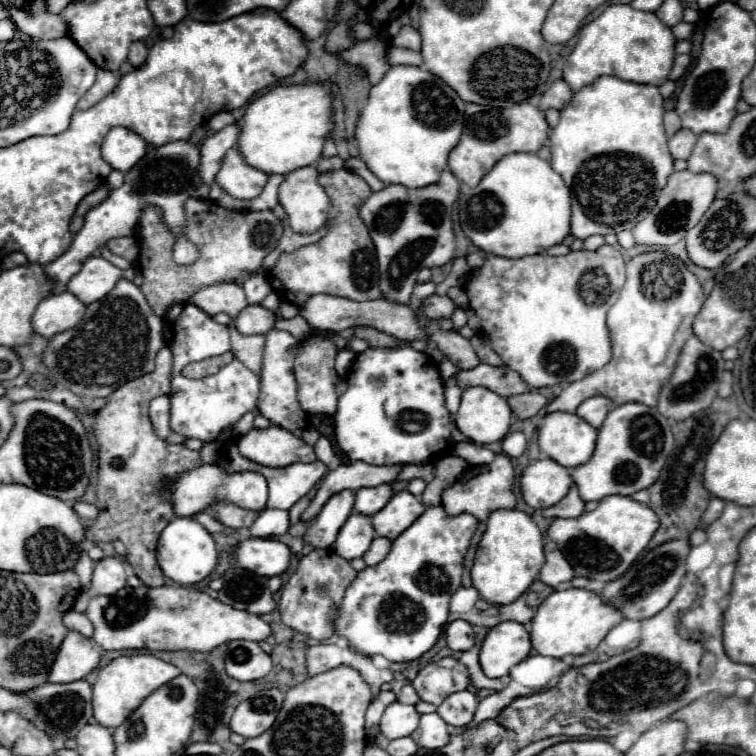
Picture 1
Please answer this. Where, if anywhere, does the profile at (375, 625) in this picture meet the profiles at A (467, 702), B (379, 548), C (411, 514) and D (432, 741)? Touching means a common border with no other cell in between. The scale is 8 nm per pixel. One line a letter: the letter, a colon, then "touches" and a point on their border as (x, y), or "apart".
A: apart
B: touches (383, 558)
C: touches (410, 525)
D: apart

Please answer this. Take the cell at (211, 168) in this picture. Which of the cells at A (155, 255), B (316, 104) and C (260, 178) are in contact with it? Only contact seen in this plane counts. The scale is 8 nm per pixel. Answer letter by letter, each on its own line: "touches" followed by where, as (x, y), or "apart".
A: touches (200, 198)
B: touches (238, 135)
C: touches (221, 161)

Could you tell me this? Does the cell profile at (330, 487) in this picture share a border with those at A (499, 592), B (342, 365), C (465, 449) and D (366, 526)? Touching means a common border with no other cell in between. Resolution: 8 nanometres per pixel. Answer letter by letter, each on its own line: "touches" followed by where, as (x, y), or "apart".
A: apart
B: apart
C: apart
D: apart

